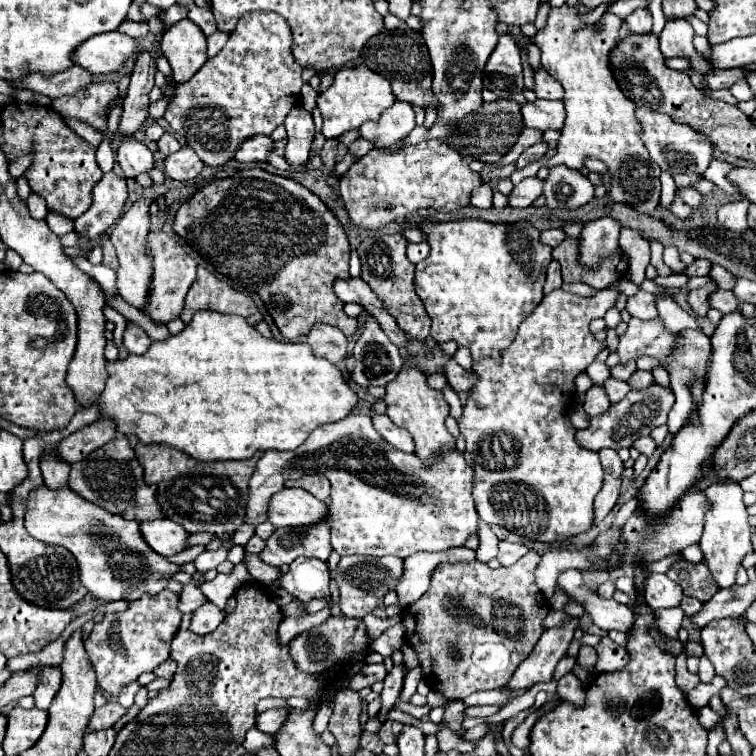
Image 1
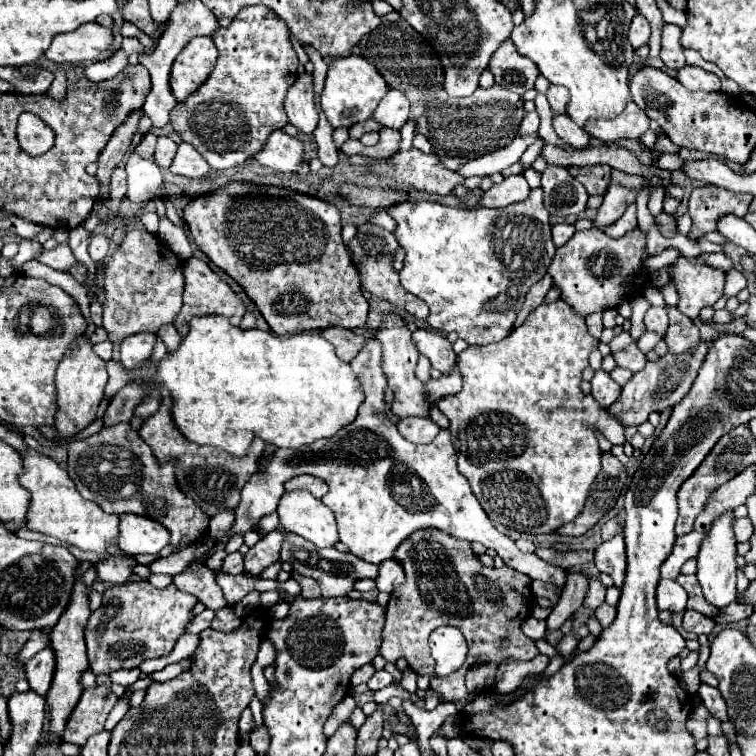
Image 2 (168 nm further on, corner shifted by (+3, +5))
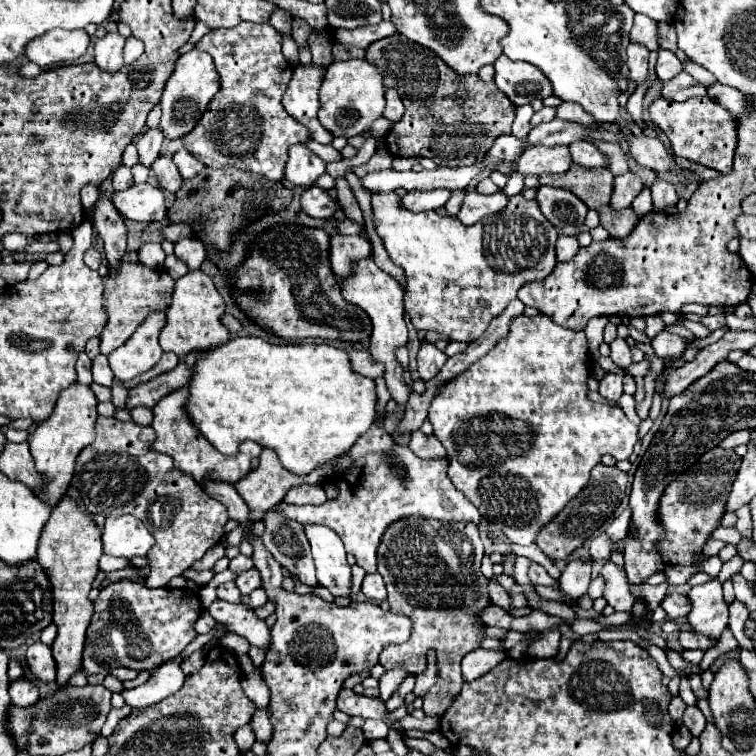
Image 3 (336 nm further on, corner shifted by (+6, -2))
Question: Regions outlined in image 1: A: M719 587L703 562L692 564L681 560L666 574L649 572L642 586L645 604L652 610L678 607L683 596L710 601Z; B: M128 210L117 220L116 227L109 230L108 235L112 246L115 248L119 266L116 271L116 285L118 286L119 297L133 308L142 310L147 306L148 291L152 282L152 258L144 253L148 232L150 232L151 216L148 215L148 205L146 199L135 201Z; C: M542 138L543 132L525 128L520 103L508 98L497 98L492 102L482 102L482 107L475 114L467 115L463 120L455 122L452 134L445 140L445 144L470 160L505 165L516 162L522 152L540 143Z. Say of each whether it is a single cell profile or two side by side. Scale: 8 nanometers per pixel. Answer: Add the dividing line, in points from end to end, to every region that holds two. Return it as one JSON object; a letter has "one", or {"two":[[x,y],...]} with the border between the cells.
{"A":{"two":[[665,575],[682,589],[683,595]]},"B":"one","C":{"two":[[525,128],[512,146],[498,163]]}}

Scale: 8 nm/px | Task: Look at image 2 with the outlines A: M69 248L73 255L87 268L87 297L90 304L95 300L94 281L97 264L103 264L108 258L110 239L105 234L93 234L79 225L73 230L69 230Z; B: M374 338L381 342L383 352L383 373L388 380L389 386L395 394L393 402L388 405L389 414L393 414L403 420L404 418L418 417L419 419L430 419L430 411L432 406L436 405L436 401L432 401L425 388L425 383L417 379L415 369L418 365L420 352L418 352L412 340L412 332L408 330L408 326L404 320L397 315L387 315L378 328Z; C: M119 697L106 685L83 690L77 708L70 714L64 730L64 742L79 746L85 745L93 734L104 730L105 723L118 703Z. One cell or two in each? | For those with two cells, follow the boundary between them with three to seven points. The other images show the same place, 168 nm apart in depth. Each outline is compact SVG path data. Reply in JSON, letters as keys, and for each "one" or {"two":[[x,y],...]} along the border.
{"A":{"two":[[91,233],[88,236],[86,247],[90,257],[97,263]]},"B":"one","C":"one"}

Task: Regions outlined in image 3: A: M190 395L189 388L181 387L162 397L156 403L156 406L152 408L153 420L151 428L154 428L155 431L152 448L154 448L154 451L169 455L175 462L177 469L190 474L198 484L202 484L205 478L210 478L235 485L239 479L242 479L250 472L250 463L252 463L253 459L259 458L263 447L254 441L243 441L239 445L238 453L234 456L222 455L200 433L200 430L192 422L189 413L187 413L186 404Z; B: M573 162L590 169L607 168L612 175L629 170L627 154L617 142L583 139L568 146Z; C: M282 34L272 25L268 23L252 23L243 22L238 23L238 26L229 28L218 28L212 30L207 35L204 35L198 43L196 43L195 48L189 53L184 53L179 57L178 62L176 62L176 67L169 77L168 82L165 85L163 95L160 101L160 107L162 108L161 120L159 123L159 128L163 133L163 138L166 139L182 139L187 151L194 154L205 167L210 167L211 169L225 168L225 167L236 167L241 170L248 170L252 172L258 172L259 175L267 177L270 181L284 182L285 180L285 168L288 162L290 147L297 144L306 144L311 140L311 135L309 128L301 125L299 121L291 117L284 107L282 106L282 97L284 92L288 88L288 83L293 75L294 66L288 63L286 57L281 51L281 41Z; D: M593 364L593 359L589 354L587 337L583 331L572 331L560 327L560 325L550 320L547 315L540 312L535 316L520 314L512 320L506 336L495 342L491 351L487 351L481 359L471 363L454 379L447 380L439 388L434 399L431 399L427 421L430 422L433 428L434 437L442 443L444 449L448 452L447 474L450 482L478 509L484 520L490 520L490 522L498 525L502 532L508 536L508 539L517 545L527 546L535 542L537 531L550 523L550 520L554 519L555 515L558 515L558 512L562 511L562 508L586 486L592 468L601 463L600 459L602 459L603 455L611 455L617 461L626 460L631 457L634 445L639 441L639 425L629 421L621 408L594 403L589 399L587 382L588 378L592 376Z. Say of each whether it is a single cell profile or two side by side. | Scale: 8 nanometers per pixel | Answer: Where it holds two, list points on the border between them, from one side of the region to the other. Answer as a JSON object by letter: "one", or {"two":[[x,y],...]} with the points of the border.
{"A":"one","B":{"two":[[592,141],[607,158],[608,167]]},"C":{"two":[[194,48],[204,50],[210,56],[218,73],[219,88],[196,125],[182,139]]},"D":"one"}

